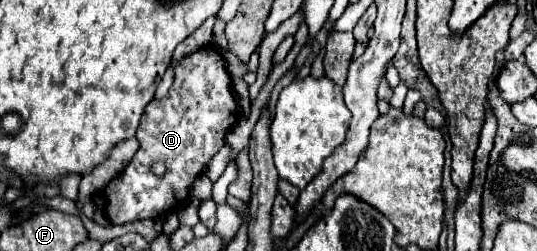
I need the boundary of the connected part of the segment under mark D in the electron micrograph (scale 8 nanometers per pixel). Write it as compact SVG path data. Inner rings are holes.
M202 47L200 51L180 59L180 63L174 67L174 83L164 99L154 99L146 105L144 115L138 125L138 141L140 149L134 155L134 159L128 163L128 167L114 177L106 189L104 189L104 199L106 199L106 215L114 225L124 225L132 221L142 221L142 219L156 219L160 215L166 215L170 211L178 211L182 205L188 203L190 197L190 185L192 181L206 169L208 161L220 151L224 145L226 131L234 127L238 121L240 107L232 91L232 77L226 71L224 57L220 51L212 47ZM156 161L162 161L166 165L164 175L156 175L152 171L152 165Z

